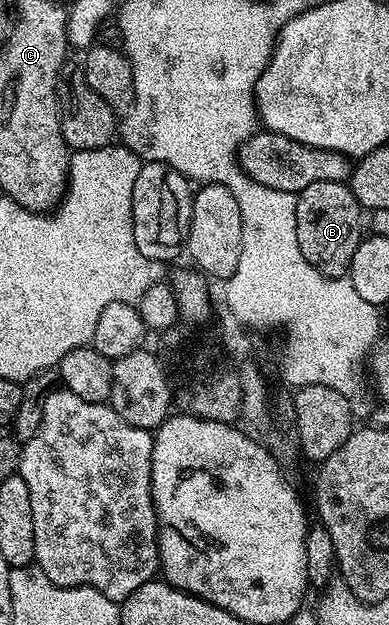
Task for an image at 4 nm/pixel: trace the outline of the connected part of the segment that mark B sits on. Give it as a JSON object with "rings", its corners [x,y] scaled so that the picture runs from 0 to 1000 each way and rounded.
{"rings":[[[815,291],[792,294],[766,309],[761,326],[761,384],[771,403],[781,403],[781,416],[802,422],[838,445],[892,443],[905,416],[905,403],[915,403],[923,387],[936,379],[936,338],[920,328],[915,314],[900,306],[889,291]]]}

